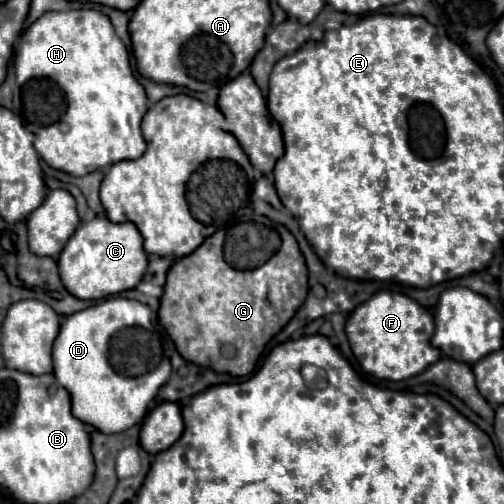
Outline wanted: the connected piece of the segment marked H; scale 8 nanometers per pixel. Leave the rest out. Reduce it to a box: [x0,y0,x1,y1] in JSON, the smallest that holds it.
[14,10,148,176]

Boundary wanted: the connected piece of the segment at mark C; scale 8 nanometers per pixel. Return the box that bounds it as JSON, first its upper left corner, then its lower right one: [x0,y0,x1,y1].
[58,218,148,300]

